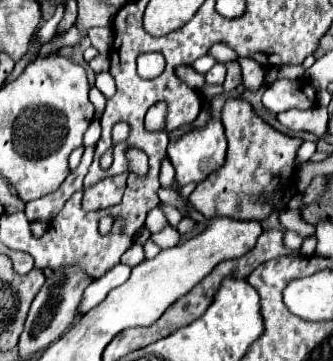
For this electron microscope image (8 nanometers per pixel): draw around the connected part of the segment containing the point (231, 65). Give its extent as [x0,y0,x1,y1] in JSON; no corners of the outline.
[223,61,241,91]

